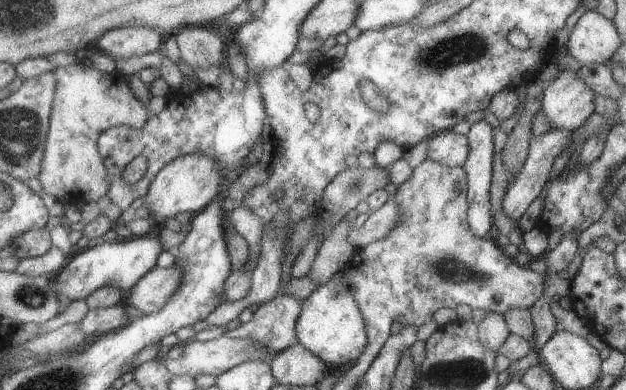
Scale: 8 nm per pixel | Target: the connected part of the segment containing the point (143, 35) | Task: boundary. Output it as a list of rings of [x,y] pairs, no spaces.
[[[125,26],[107,30],[99,39],[102,52],[116,58],[144,56],[160,50],[162,38],[159,29],[149,26]]]

